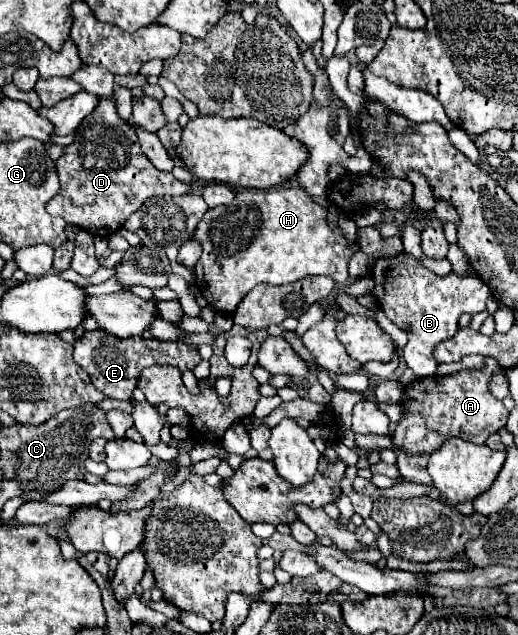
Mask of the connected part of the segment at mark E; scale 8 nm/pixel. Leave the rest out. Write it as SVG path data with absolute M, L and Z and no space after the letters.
M99 330L83 332L83 336L77 338L73 358L89 374L95 388L101 390L107 398L115 398L115 400L129 400L131 398L131 392L137 386L139 372L147 366L169 364L169 366L175 366L181 372L185 372L185 370L193 370L201 362L197 346L149 340L149 338L143 338L143 336L139 336L139 338L117 338L117 336L99 332Z

